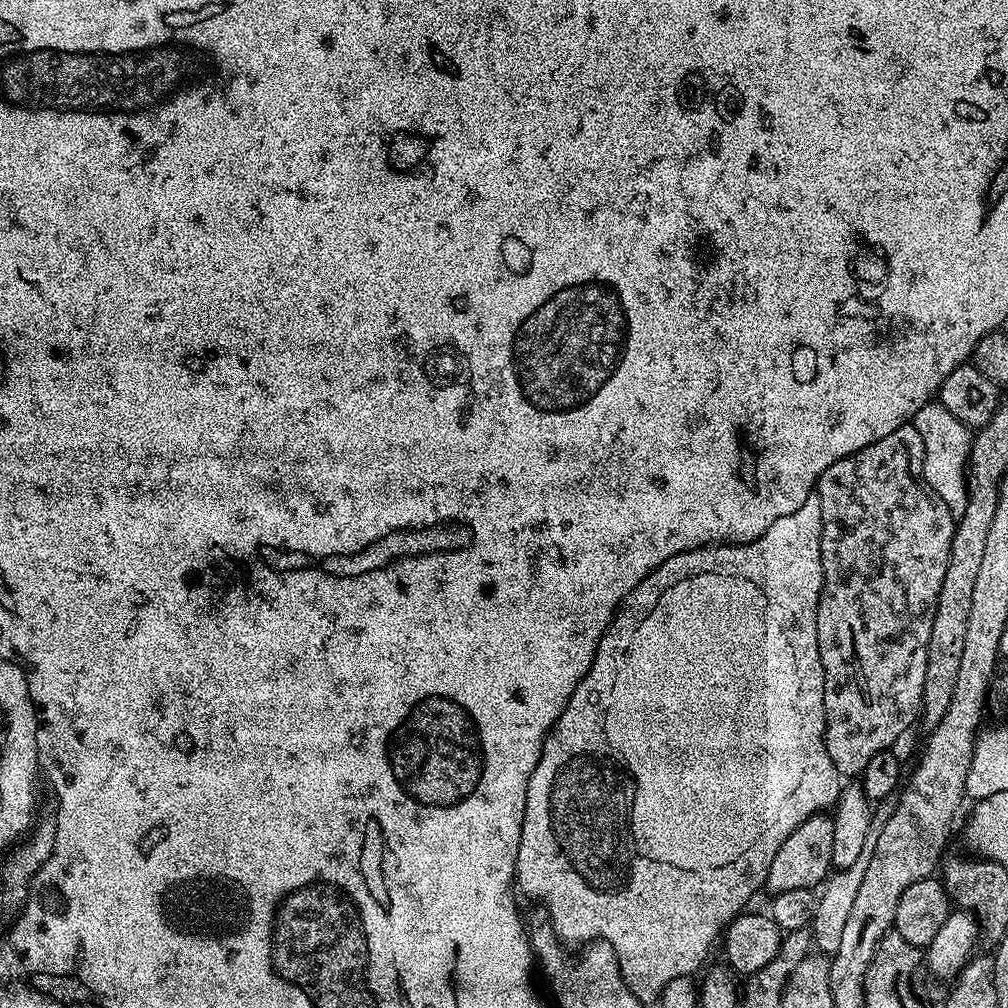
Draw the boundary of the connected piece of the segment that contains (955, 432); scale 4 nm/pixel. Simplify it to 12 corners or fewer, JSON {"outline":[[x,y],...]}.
{"outline":[[938,402],[914,417],[924,480],[954,514],[968,501],[973,433]]}

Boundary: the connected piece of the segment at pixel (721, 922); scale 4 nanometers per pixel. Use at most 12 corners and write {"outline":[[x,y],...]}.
{"outline":[[813,494],[662,562],[528,779],[521,893],[641,1002],[842,777]]}

